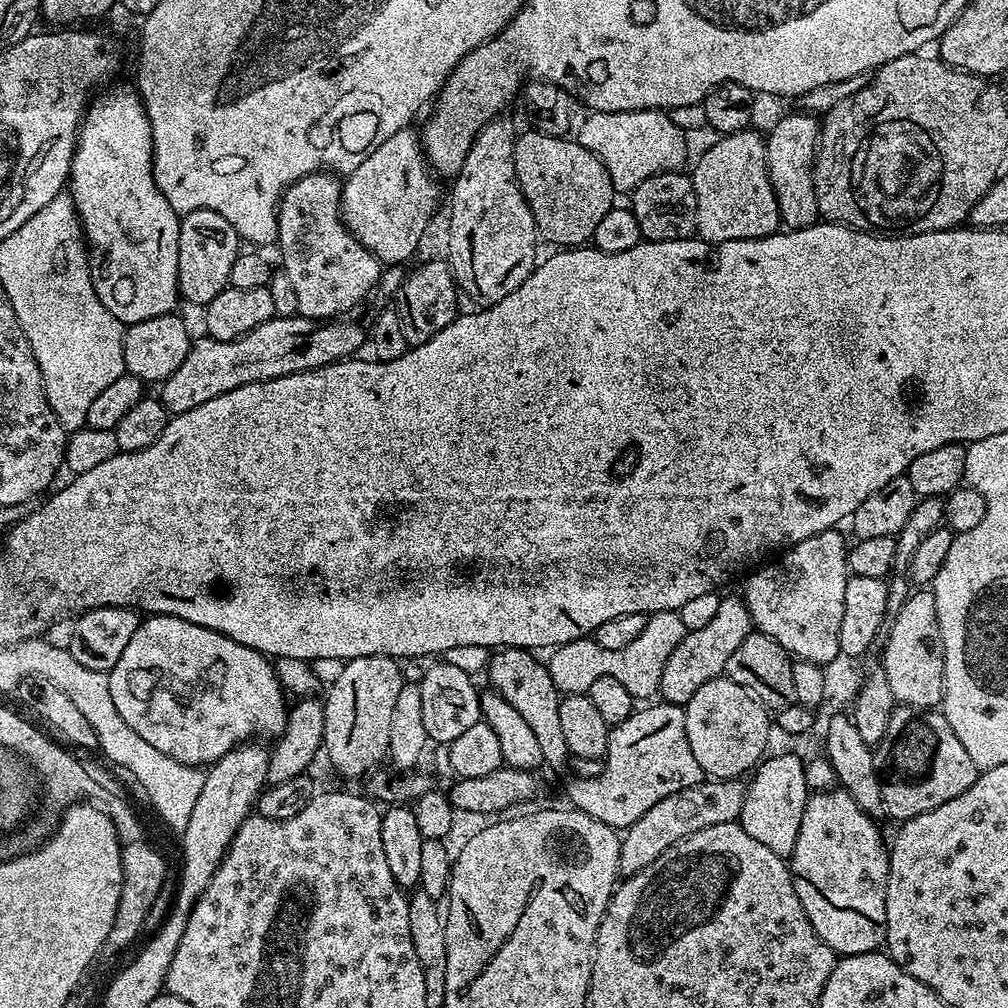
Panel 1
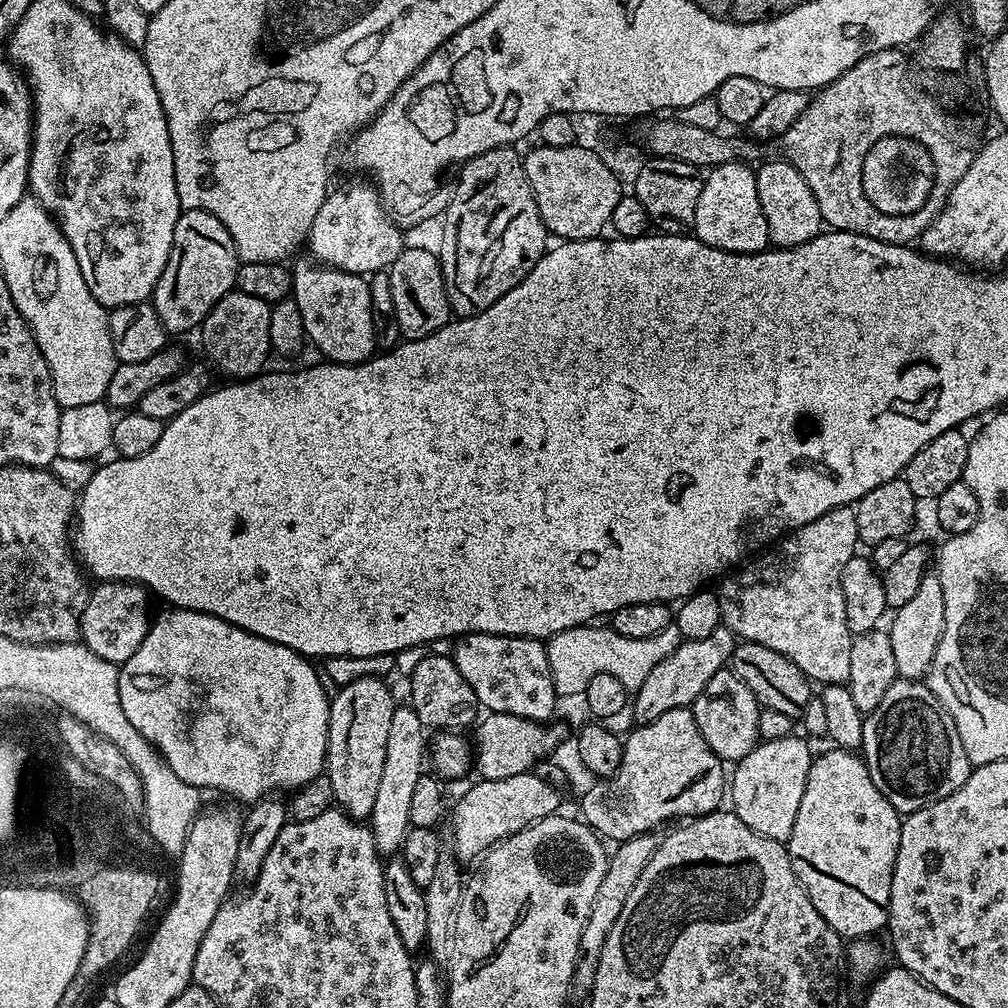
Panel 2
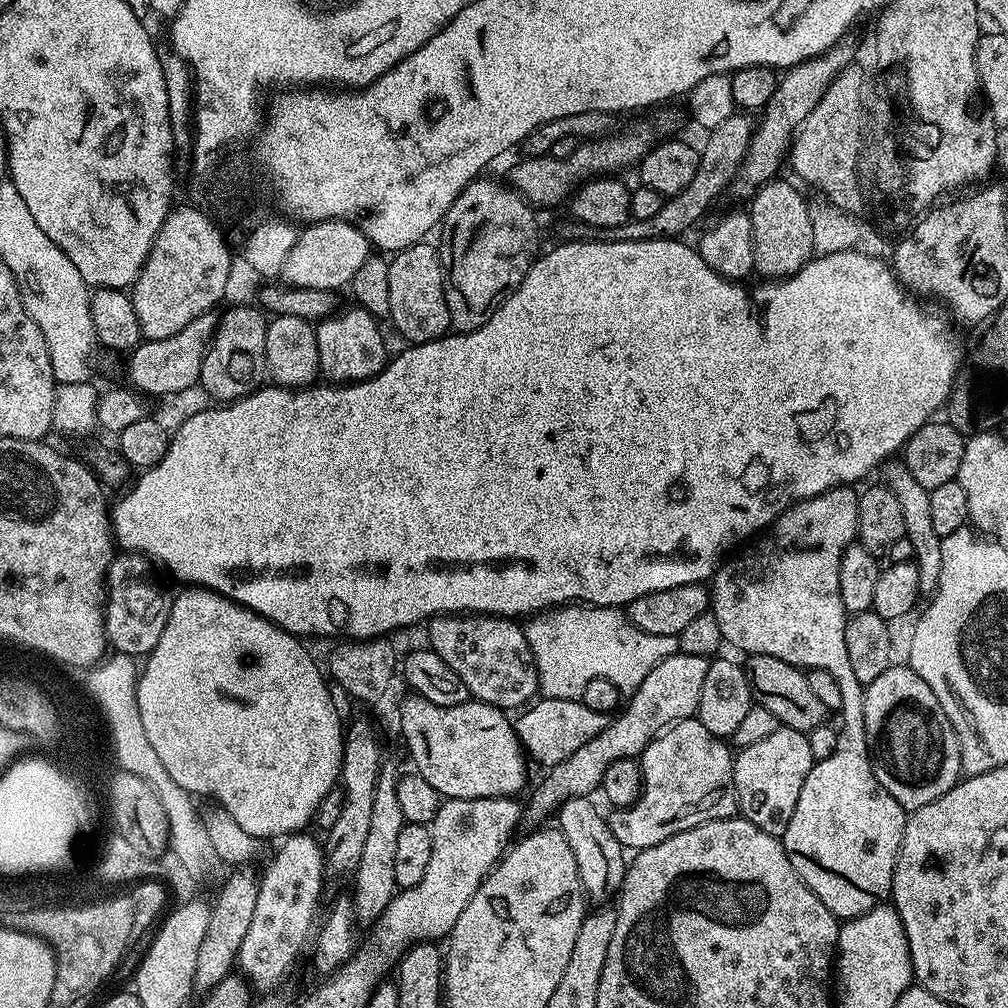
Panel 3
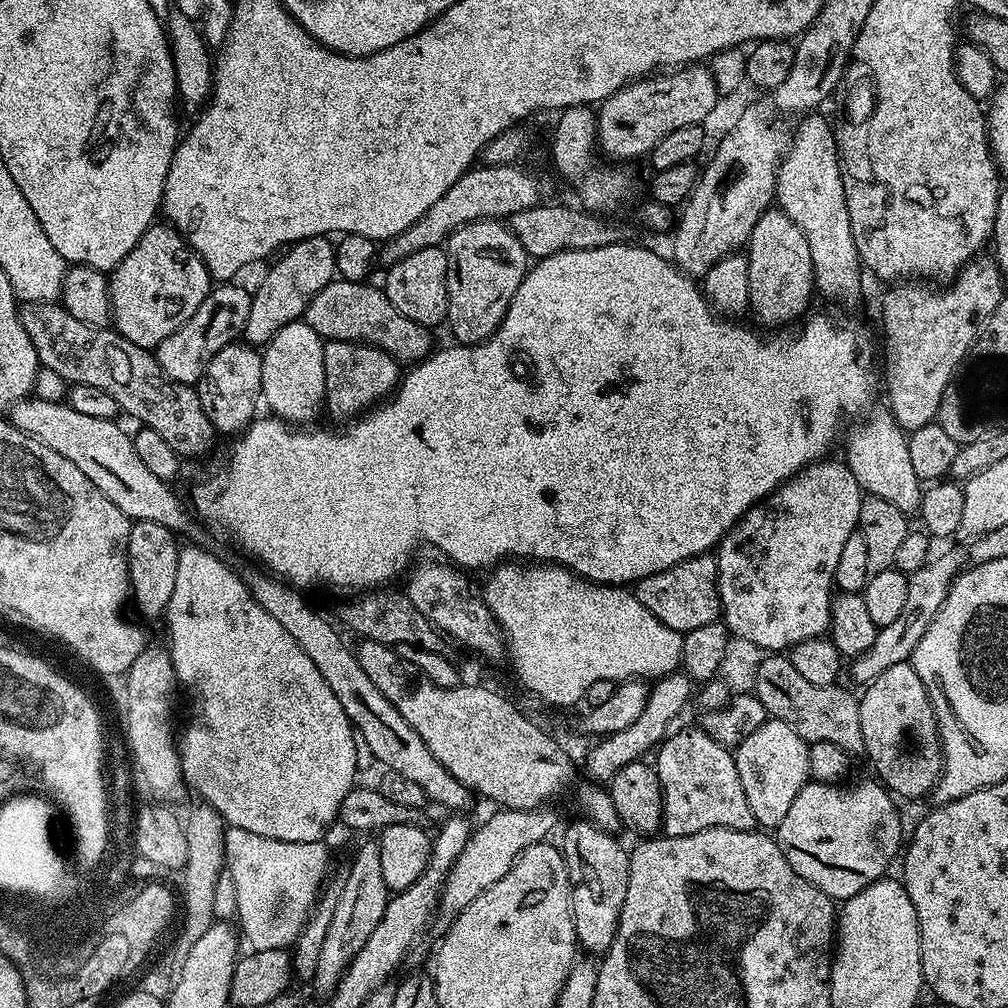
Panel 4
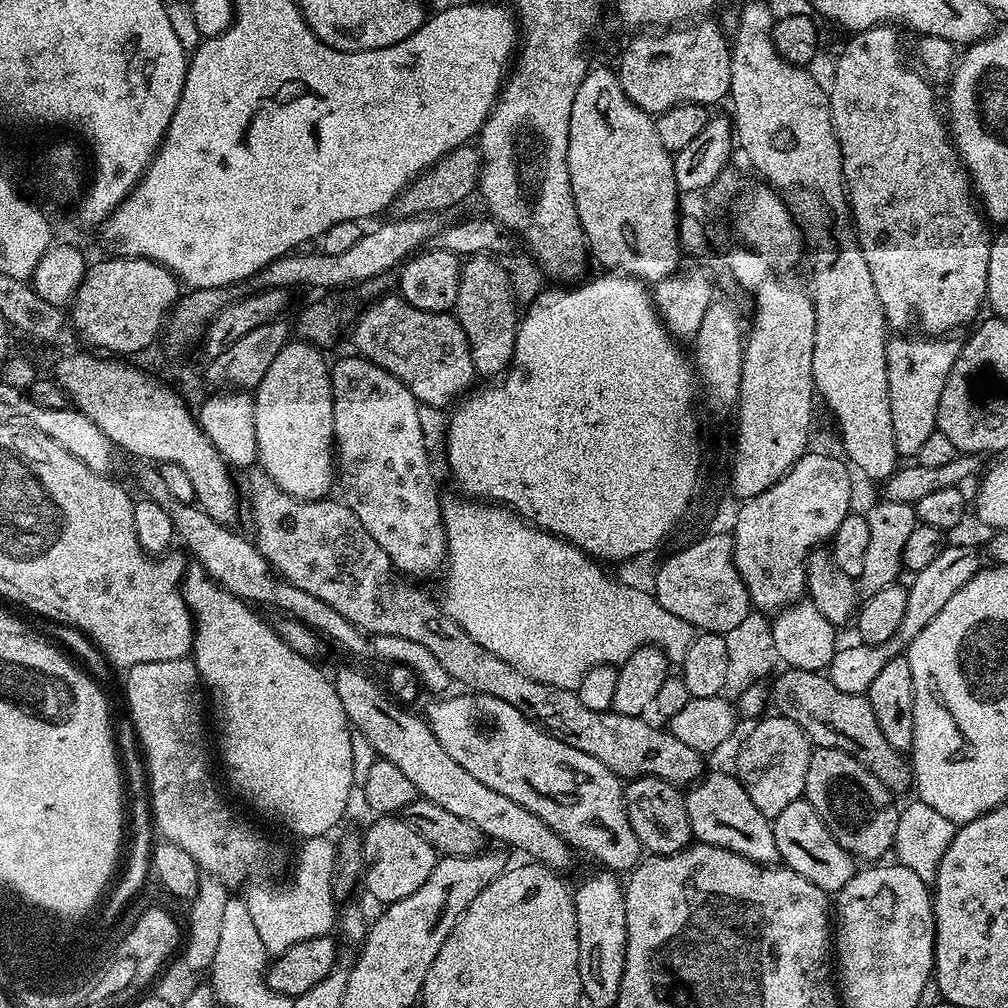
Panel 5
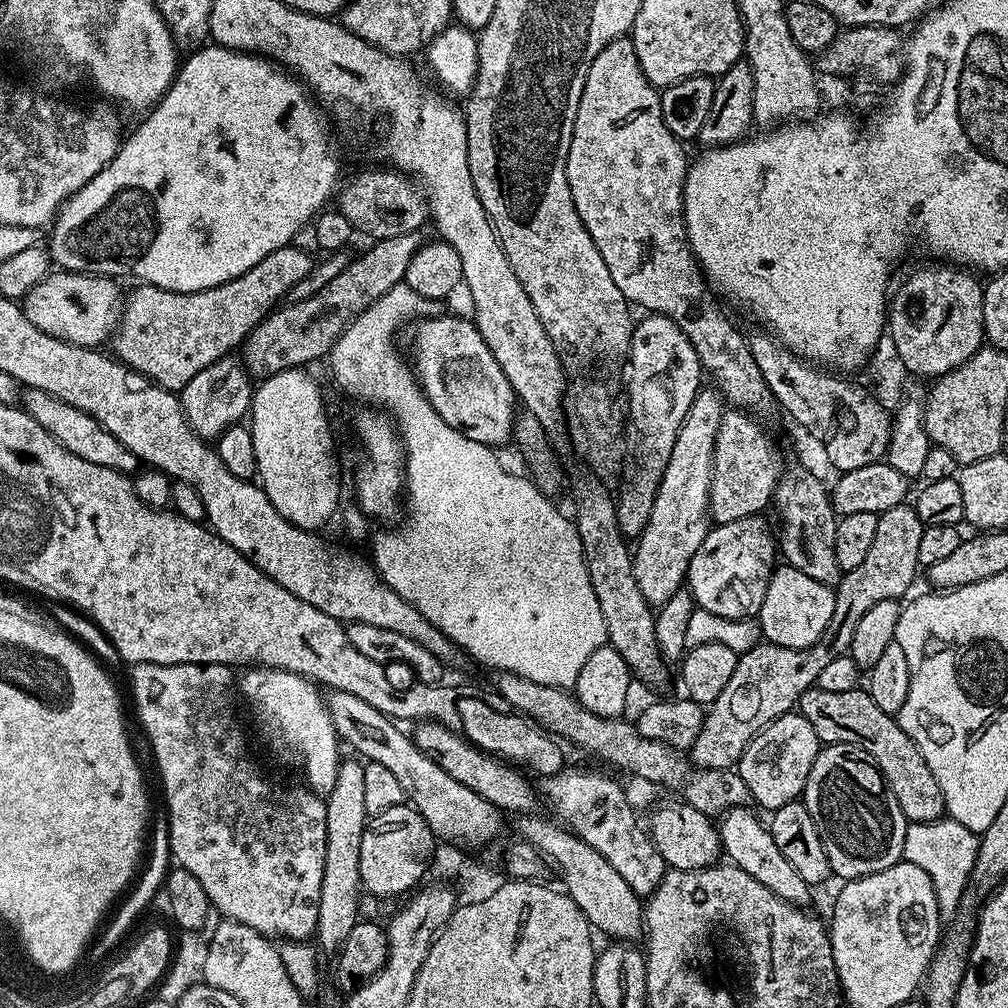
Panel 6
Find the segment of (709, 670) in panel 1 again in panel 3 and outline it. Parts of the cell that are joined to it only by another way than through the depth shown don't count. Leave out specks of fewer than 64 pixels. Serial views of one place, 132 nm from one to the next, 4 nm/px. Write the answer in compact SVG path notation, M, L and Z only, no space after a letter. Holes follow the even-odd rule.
M682 651L666 658L666 662L658 662L658 666L654 666L654 670L646 674L642 686L638 686L638 690L627 697L619 715L609 719L602 734L590 738L590 742L574 750L570 758L560 764L551 765L552 781L549 782L548 789L537 798L537 810L548 812L553 807L553 811L558 801L564 797L592 794L592 791L600 788L610 762L639 757L644 747L656 739L665 728L675 724L677 720L695 717L699 710L699 699L709 663L709 657Z

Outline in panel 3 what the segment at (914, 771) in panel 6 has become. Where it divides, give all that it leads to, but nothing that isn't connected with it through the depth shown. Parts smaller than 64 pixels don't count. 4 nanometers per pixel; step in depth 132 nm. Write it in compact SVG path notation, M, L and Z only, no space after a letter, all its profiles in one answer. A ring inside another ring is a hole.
M758 654L748 656L743 661L742 667L755 703L770 710L783 727L807 734L817 725L825 723L826 710L822 702L818 702L814 690L810 690L807 675L795 664L782 662L782 658L770 658L766 654Z

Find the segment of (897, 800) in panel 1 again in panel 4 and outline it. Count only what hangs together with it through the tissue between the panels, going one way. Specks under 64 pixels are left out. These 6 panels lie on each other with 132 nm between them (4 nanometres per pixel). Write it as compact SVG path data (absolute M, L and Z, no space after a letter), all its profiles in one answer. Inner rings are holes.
M911 663L890 666L872 684L863 689L864 696L859 697L860 721L862 722L862 738L864 752L872 763L875 775L889 792L897 797L905 796L908 800L916 800L935 789L944 771L944 753L940 747L940 731L934 714L934 706L926 694L926 686L922 686L922 678L912 669Z

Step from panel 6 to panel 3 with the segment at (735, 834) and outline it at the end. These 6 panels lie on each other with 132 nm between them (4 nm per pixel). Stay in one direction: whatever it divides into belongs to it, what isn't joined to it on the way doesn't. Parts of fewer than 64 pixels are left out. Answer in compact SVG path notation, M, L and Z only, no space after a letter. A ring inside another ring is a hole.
M689 718L686 720L677 720L675 724L664 729L656 739L649 742L644 747L643 752L638 757L640 765L641 785L638 795L627 806L616 806L611 809L612 813L607 813L607 824L614 834L614 838L618 838L618 842L626 850L639 850L642 848L649 848L650 846L658 846L658 842L666 842L666 838L670 838L679 832L690 830L699 824L705 824L708 820L726 820L737 815L738 809L736 806L736 791L734 790L734 778L732 777L732 762L734 759L734 752L731 748L728 749L721 737L715 736L702 724L697 718Z

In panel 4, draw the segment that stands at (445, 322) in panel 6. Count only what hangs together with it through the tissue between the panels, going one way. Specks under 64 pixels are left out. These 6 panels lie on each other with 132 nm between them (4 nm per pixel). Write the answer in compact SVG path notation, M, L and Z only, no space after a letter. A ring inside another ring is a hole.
M334 278L311 299L304 315L305 323L324 339L372 344L390 353L397 362L423 360L433 351L433 333L421 324L410 322L406 314L398 314L383 289L370 285L365 281Z

